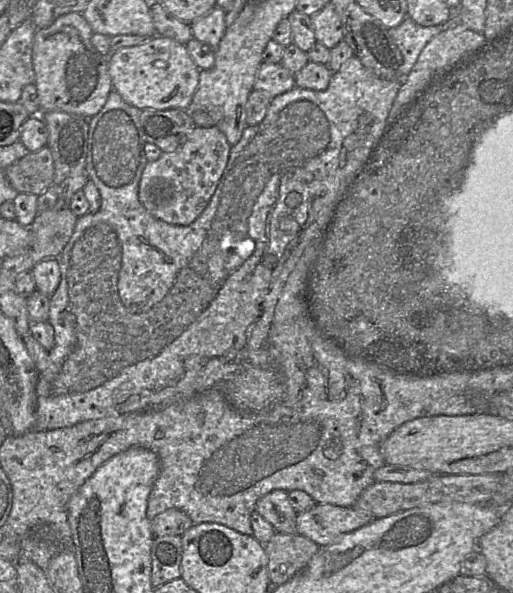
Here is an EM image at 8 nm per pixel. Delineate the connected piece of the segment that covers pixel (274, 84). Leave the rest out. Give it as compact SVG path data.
M263 63L257 73L254 90L276 97L295 87L295 75L282 64Z

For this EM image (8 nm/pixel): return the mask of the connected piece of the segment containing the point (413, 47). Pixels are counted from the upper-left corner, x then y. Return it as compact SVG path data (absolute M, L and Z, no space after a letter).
M451 9L449 20L440 25L421 26L406 16L398 26L389 28L389 34L403 57L401 76L408 76L421 51L434 36L459 24L458 9Z

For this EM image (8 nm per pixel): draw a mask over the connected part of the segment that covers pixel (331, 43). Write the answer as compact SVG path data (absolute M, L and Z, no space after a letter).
M331 2L310 17L317 42L331 50L344 40L341 19Z

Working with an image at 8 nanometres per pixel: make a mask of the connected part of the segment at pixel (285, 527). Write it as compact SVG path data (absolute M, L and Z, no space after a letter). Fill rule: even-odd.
M273 490L260 498L255 506L258 512L278 533L298 534L297 515L284 490Z

